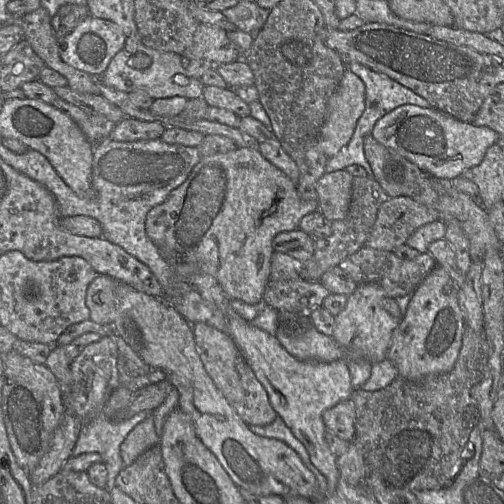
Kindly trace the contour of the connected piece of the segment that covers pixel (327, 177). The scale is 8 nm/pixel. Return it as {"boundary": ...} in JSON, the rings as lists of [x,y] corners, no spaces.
{"boundary":[[[344,169],[325,173],[316,182],[318,208],[327,222],[346,217],[351,202],[353,178]]]}

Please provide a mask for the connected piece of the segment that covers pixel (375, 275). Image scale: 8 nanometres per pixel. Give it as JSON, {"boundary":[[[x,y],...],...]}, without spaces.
{"boundary":[[[364,246],[340,262],[338,266],[350,275],[357,285],[376,283],[382,287],[386,297],[396,299],[400,296],[411,295],[436,265],[436,260],[428,252],[421,253],[411,260],[403,260],[392,251]]]}

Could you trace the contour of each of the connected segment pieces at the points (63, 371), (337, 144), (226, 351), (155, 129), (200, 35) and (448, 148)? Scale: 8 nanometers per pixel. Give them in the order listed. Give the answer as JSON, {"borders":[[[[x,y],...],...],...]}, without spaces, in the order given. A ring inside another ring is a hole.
{"borders":[[[[90,332],[77,337],[70,344],[64,346],[58,344],[51,345],[52,349],[45,365],[58,381],[62,401],[63,395],[69,391],[71,384],[72,362],[87,345],[99,341],[101,338],[100,334]]],[[[348,68],[327,102],[325,121],[319,133],[319,146],[331,158],[351,139],[365,109],[365,84]]],[[[202,322],[192,324],[192,331],[201,361],[217,388],[247,425],[265,426],[272,423],[277,412],[271,406],[266,389],[244,359],[227,333]]],[[[125,117],[116,124],[110,138],[119,142],[153,140],[161,138],[165,129],[165,124],[161,121],[143,121]]],[[[199,24],[190,48],[183,54],[185,60],[206,59],[215,65],[227,64],[237,61],[242,57],[238,47],[228,37],[228,32],[218,26]]],[[[403,104],[381,117],[373,126],[371,135],[385,147],[405,157],[432,176],[453,179],[469,168],[479,165],[487,149],[499,134],[486,126],[475,126],[460,121],[432,107],[422,108]]]]}

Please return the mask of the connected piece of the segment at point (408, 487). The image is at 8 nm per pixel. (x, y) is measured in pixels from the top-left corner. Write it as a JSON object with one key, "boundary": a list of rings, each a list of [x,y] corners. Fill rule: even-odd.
{"boundary":[[[465,325],[462,335],[462,344],[458,358],[453,369],[447,373],[428,375],[420,380],[410,381],[400,376],[397,376],[388,386],[383,389],[373,392],[362,389],[353,390],[350,399],[355,405],[355,438],[354,442],[363,461],[364,478],[363,485],[369,493],[374,496],[374,493],[391,493],[391,491],[421,491],[421,490],[439,490],[447,487],[453,481],[456,475],[457,467],[462,456],[462,451],[468,441],[471,431],[480,423],[480,411],[478,402],[471,395],[471,388],[479,384],[486,377],[486,367],[488,362],[489,347],[483,332],[476,332]]]}

